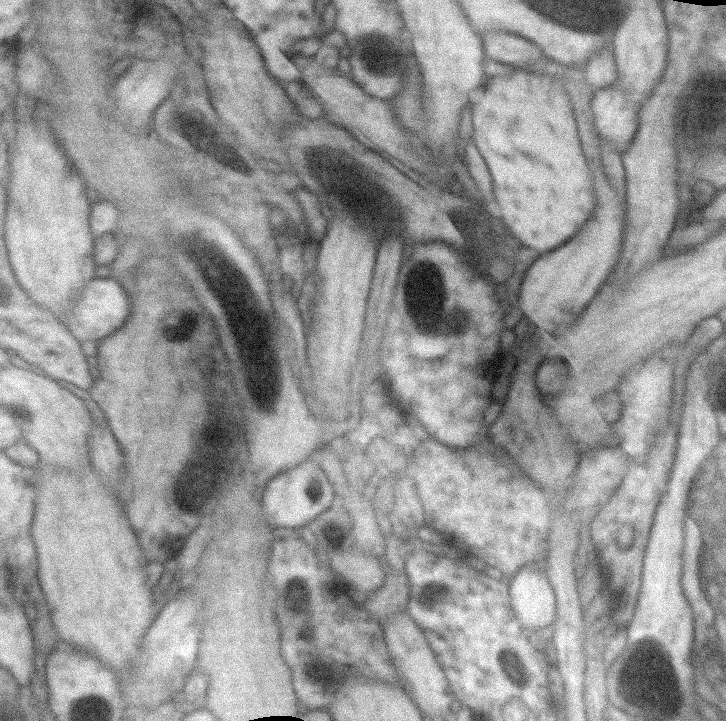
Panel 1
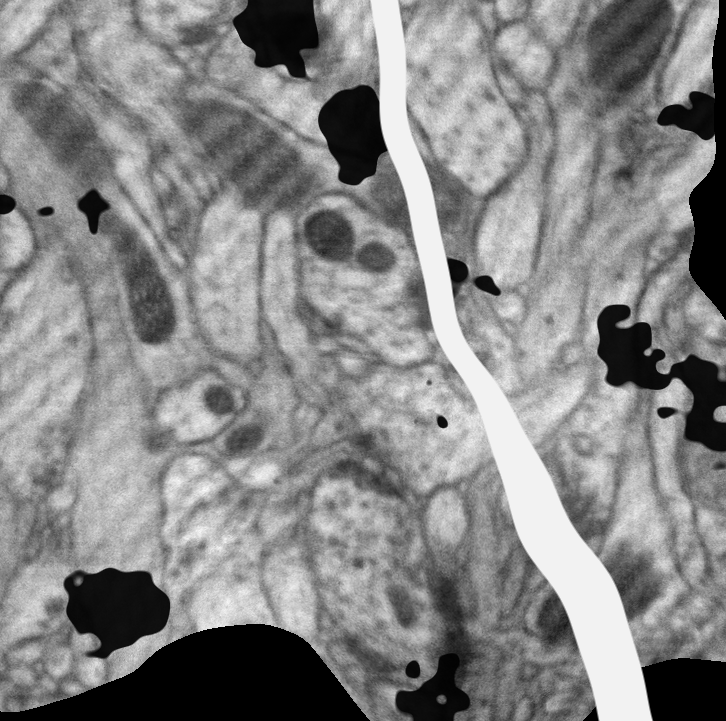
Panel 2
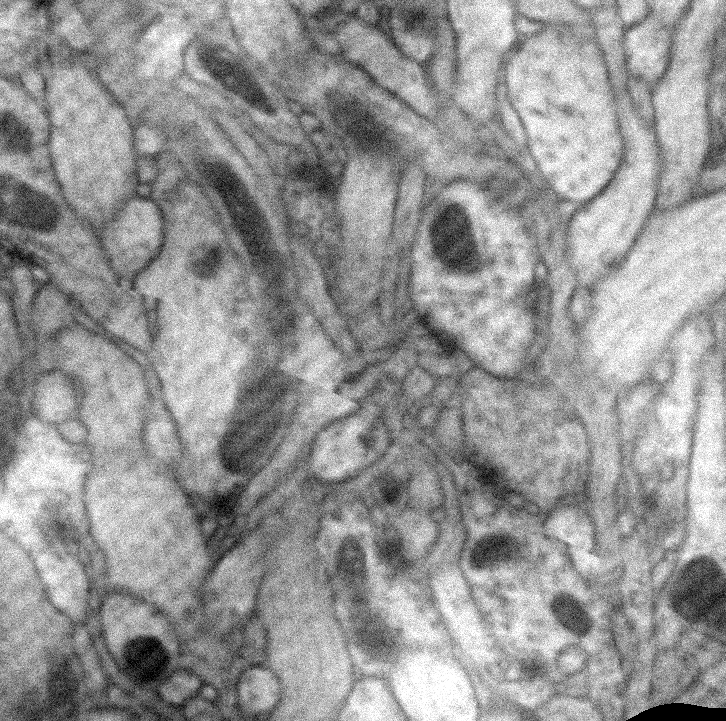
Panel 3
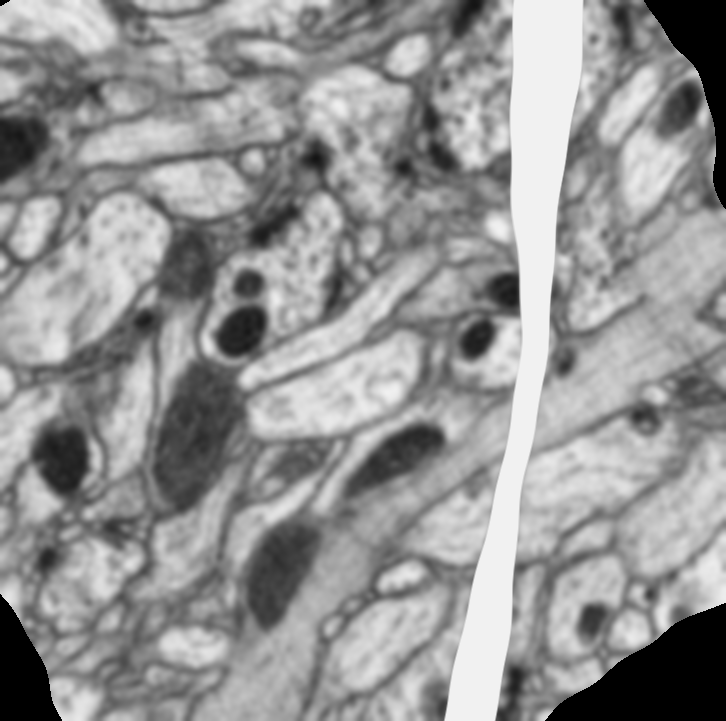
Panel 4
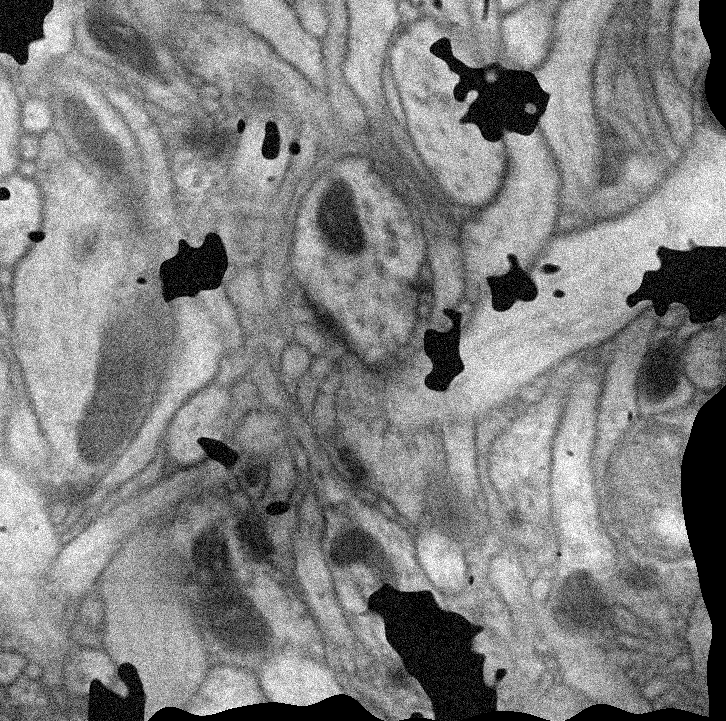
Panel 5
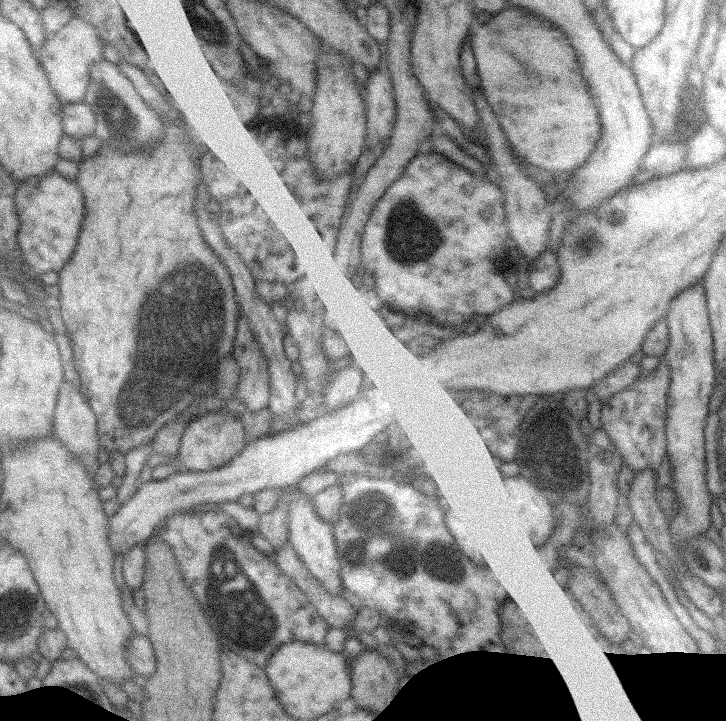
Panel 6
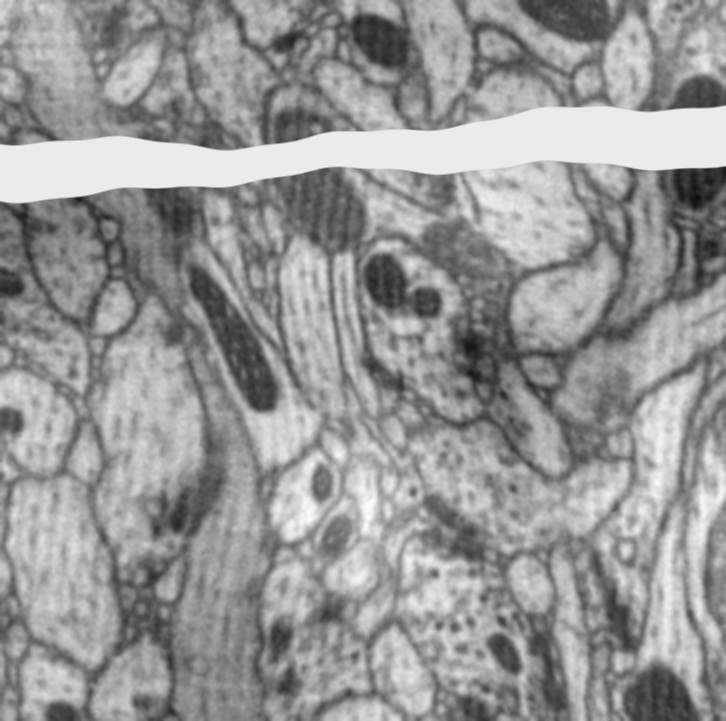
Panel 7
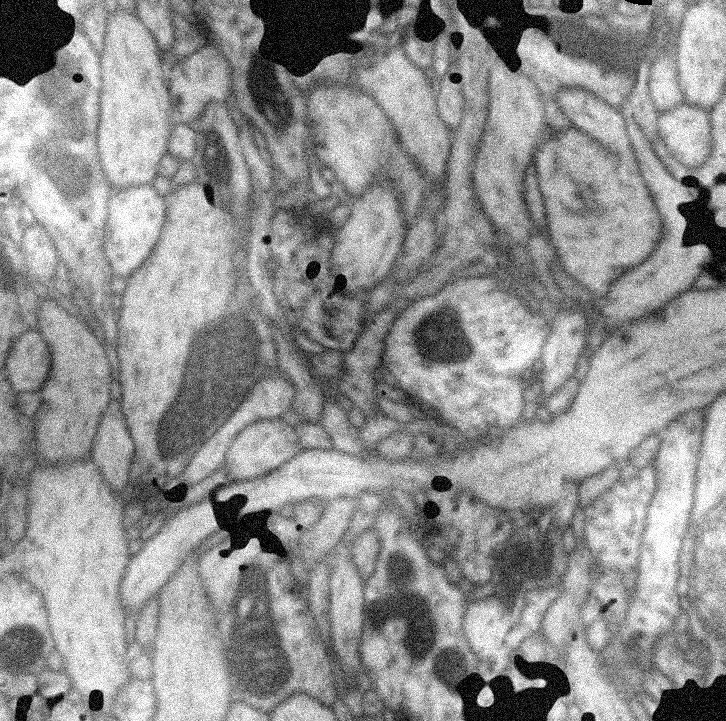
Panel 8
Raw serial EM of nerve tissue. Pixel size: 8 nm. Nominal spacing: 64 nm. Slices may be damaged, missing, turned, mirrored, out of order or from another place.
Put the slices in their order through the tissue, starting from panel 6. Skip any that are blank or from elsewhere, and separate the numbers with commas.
6, 8, 5, 3, 1, 7, 2, 4

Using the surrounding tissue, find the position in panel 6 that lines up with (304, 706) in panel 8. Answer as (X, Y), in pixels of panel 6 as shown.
(297, 648)

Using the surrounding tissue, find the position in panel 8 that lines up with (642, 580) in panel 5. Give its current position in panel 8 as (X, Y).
(692, 653)

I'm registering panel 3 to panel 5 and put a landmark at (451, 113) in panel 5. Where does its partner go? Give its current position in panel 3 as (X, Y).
(574, 122)

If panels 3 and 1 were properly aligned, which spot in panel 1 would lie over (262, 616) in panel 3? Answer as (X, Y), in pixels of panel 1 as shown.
(205, 659)

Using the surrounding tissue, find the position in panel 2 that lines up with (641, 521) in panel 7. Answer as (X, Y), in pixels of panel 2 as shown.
(601, 418)

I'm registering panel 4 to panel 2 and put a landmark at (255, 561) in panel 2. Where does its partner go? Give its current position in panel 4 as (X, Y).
(606, 168)

